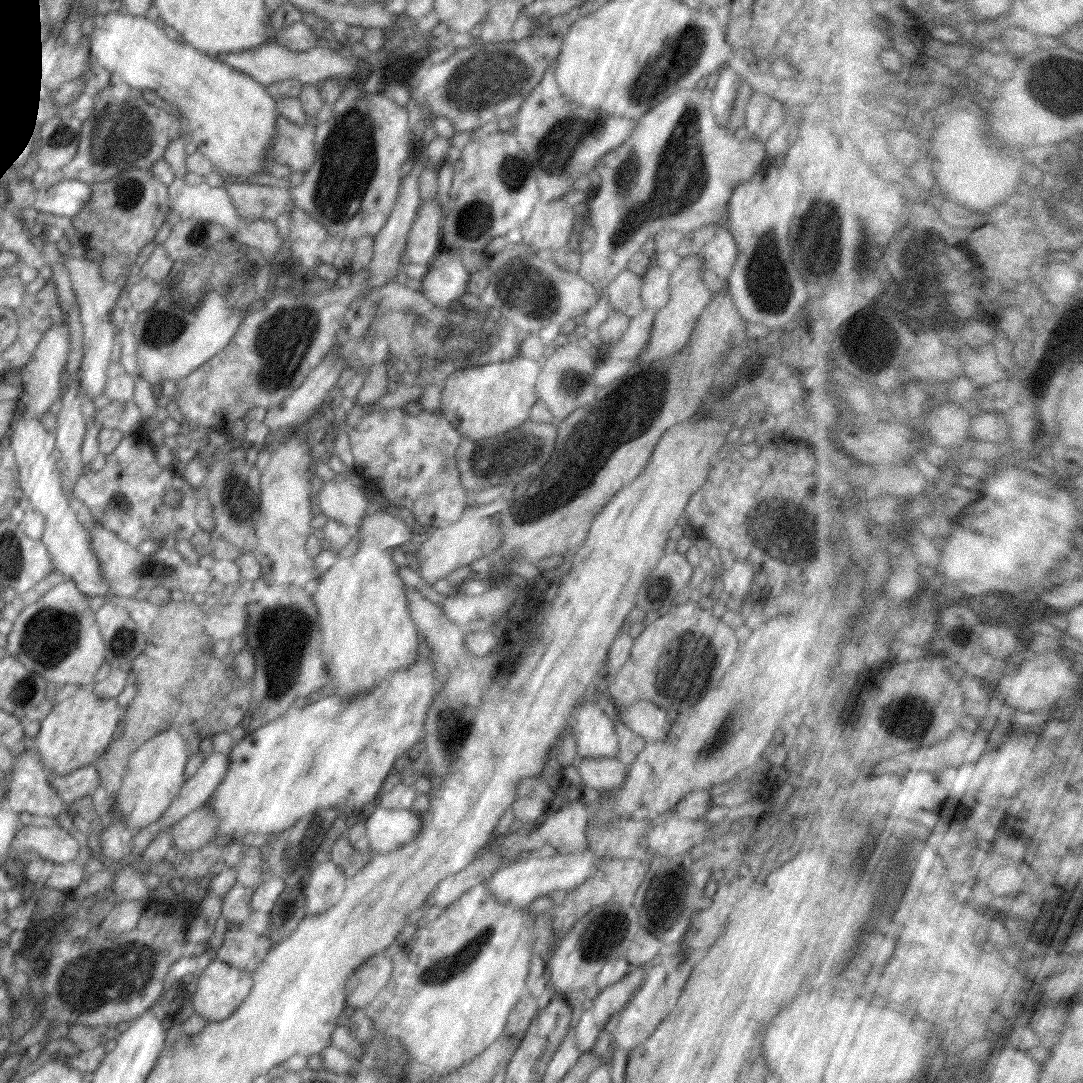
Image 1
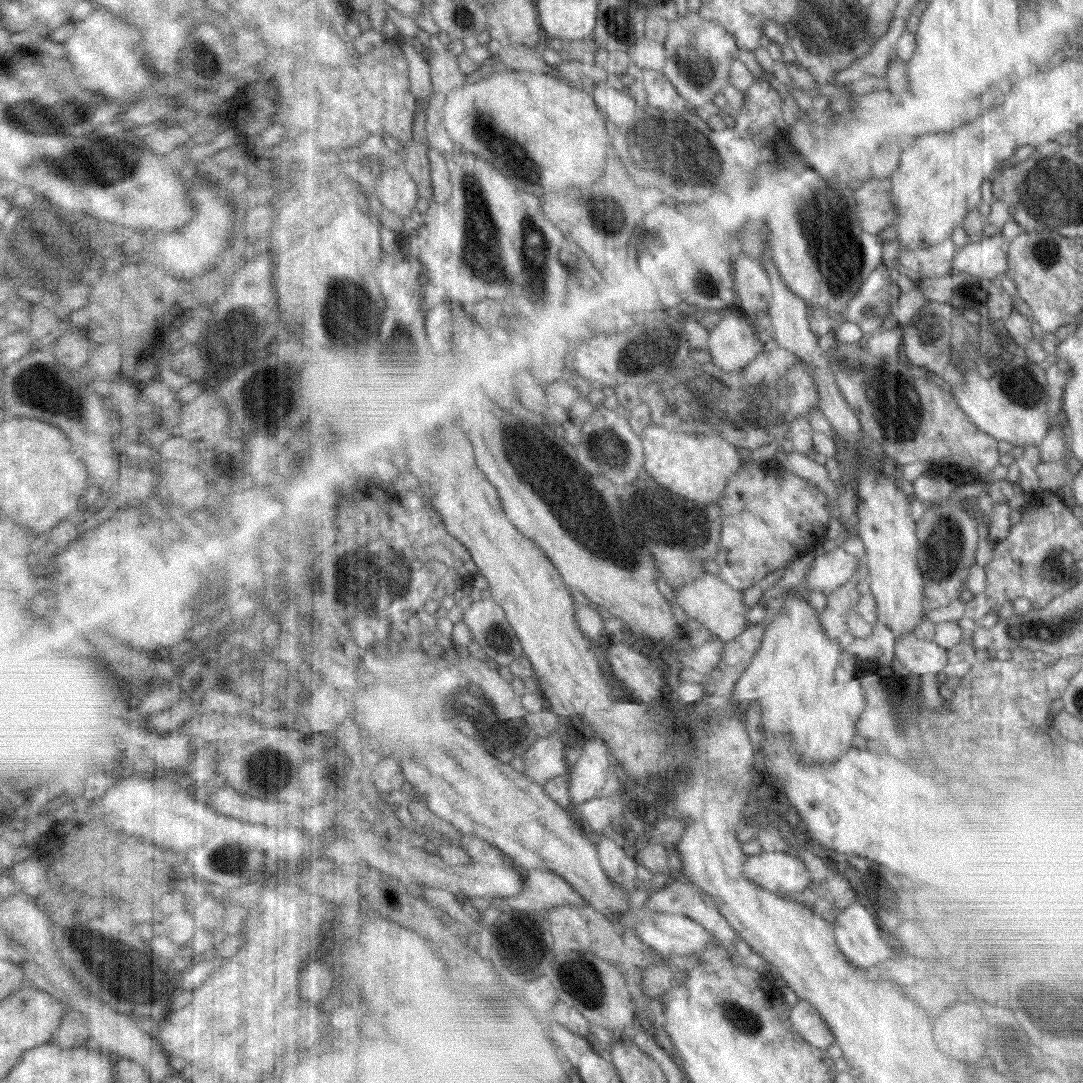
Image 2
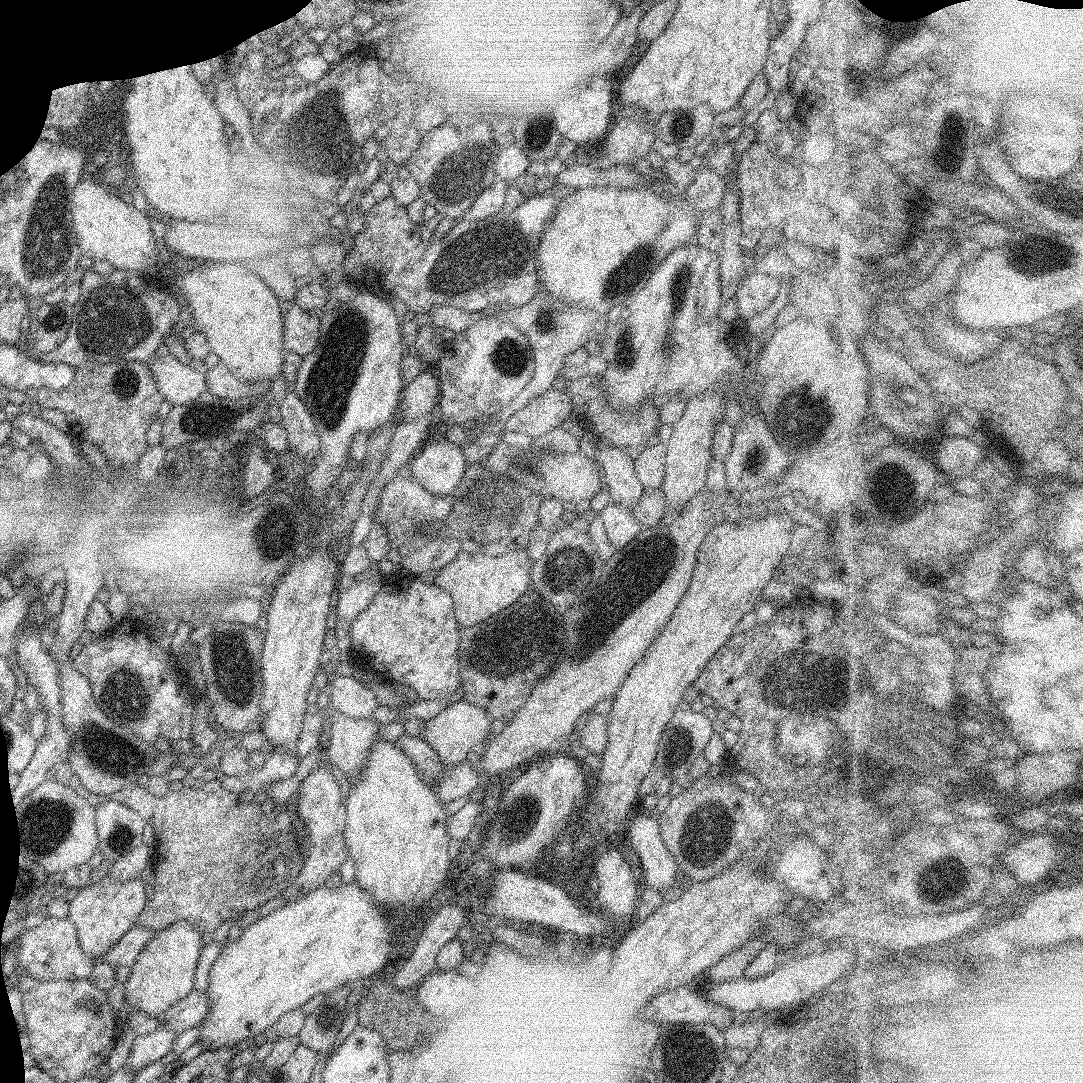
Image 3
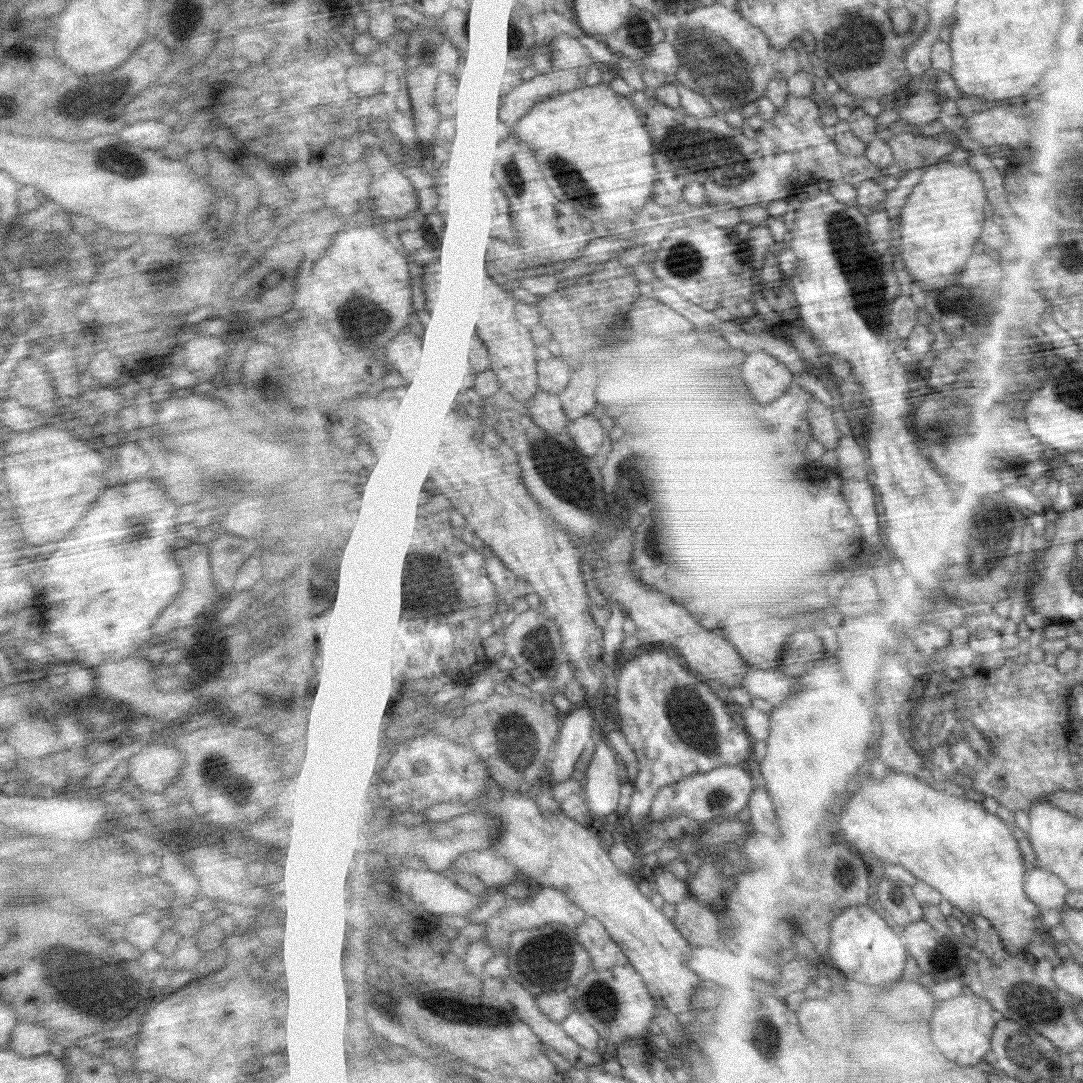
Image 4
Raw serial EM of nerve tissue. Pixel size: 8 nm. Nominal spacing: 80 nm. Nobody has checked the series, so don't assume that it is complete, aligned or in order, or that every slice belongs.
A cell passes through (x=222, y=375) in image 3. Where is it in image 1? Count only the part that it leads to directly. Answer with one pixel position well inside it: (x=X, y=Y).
(x=255, y=202)

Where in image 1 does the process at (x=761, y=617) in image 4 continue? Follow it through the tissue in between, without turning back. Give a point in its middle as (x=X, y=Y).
(x=454, y=543)

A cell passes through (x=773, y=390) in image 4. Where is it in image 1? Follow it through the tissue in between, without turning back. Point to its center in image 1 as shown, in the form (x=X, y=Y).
(x=446, y=282)

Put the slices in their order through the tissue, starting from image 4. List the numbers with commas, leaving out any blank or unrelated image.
4, 3, 2, 1

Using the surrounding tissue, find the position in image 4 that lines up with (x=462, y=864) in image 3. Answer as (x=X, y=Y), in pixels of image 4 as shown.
(x=745, y=762)

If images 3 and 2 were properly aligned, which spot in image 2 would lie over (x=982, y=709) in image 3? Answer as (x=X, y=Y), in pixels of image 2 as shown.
(x=199, y=604)

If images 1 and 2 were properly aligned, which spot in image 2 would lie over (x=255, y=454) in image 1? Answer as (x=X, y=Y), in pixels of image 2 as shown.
(x=921, y=513)

